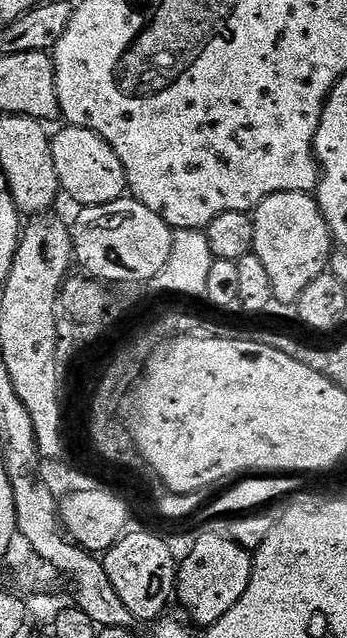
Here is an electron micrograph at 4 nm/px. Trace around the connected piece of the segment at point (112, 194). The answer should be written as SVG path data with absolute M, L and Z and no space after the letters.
M63 125L59 132L51 135L51 148L62 194L79 203L80 208L109 205L128 194L125 165L121 165L121 157L117 157L117 153L113 153L111 146L97 133L84 127Z

